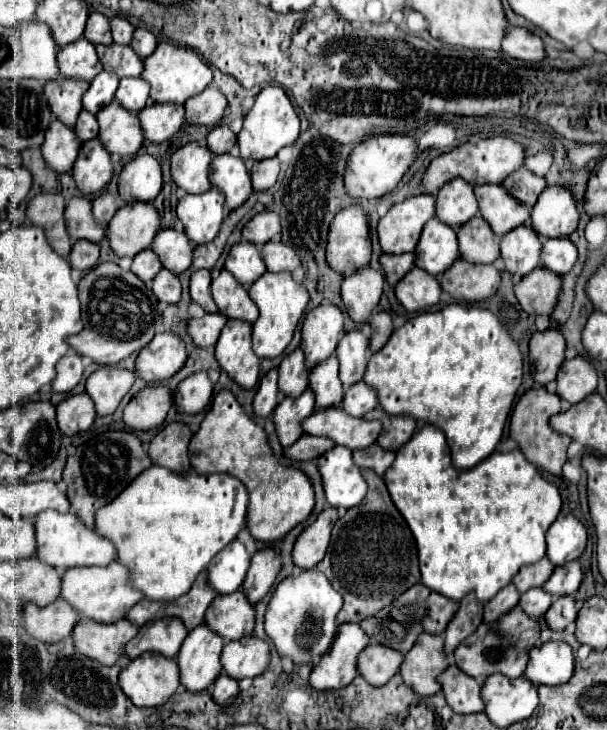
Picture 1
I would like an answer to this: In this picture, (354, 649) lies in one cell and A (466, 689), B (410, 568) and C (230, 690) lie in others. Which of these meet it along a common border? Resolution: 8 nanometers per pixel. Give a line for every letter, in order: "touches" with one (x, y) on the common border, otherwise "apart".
A: apart
B: touches (349, 622)
C: apart

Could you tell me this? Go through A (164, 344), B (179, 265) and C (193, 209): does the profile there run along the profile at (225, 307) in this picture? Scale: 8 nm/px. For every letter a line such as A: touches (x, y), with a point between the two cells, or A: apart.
A: apart
B: apart
C: apart

